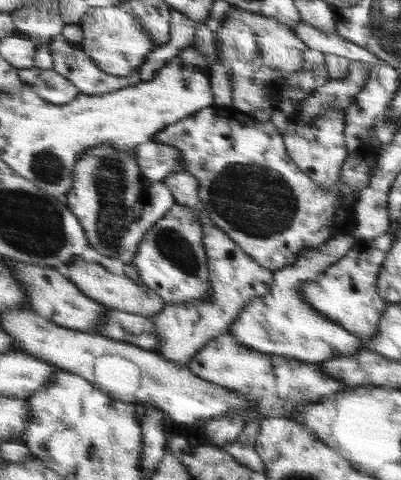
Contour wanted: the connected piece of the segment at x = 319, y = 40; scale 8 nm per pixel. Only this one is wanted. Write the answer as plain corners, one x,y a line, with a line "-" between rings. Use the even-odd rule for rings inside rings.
300,23
291,27
297,39
300,39
304,46
308,47
310,52
314,54
334,54
345,57
352,62
364,61
370,62
372,65
380,65
385,63
370,53
367,49
355,45
350,41
344,40
342,37
334,33
326,33
322,29
318,29
312,25

